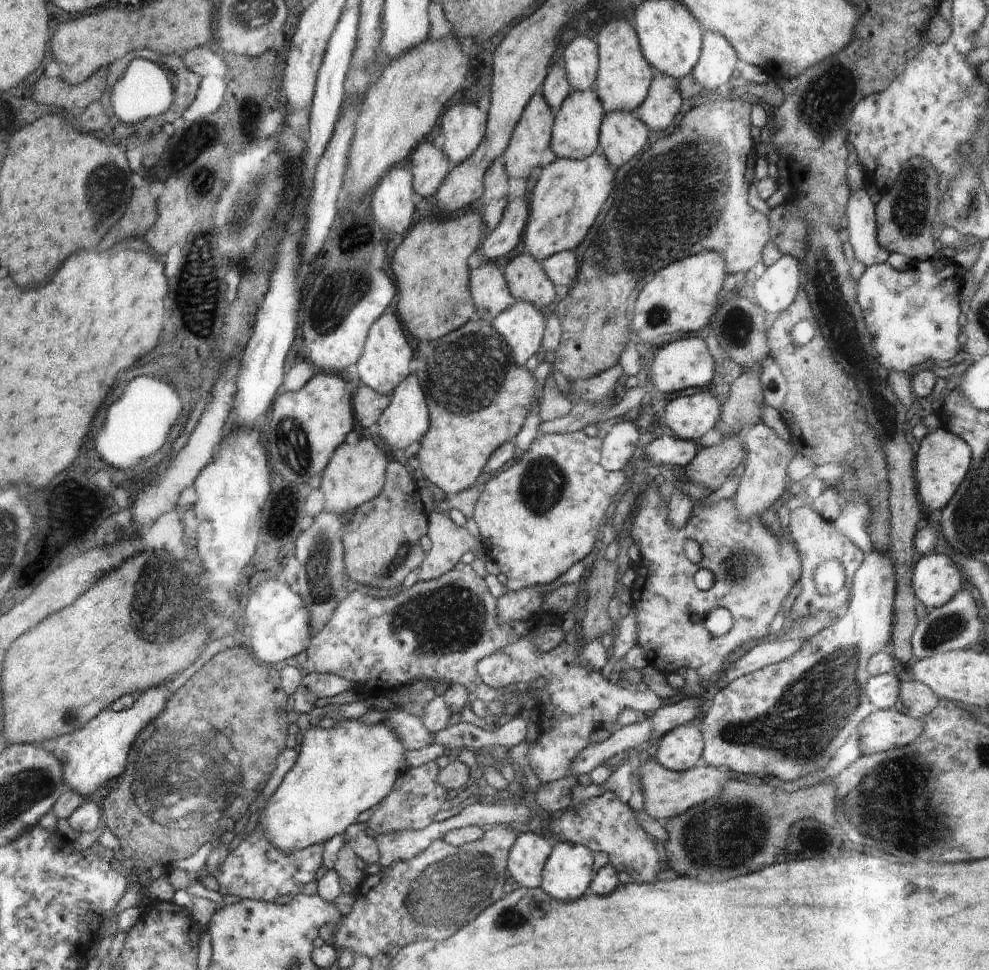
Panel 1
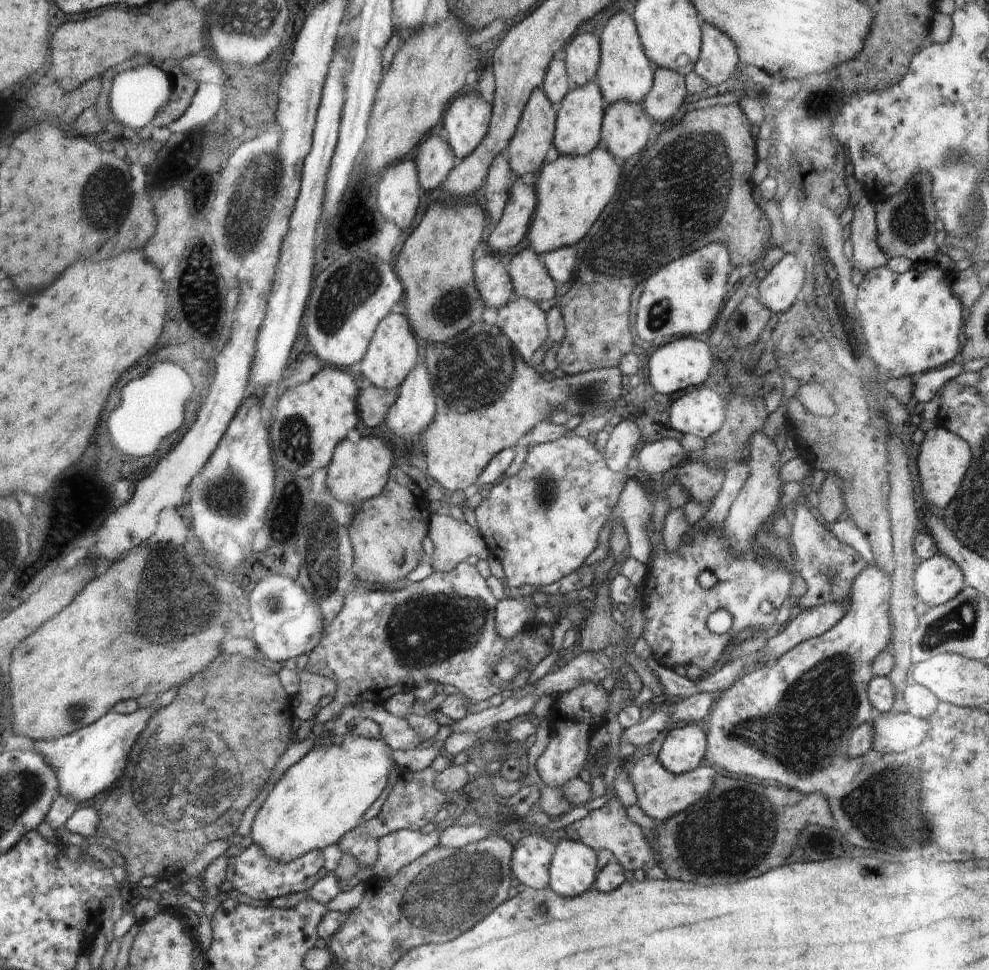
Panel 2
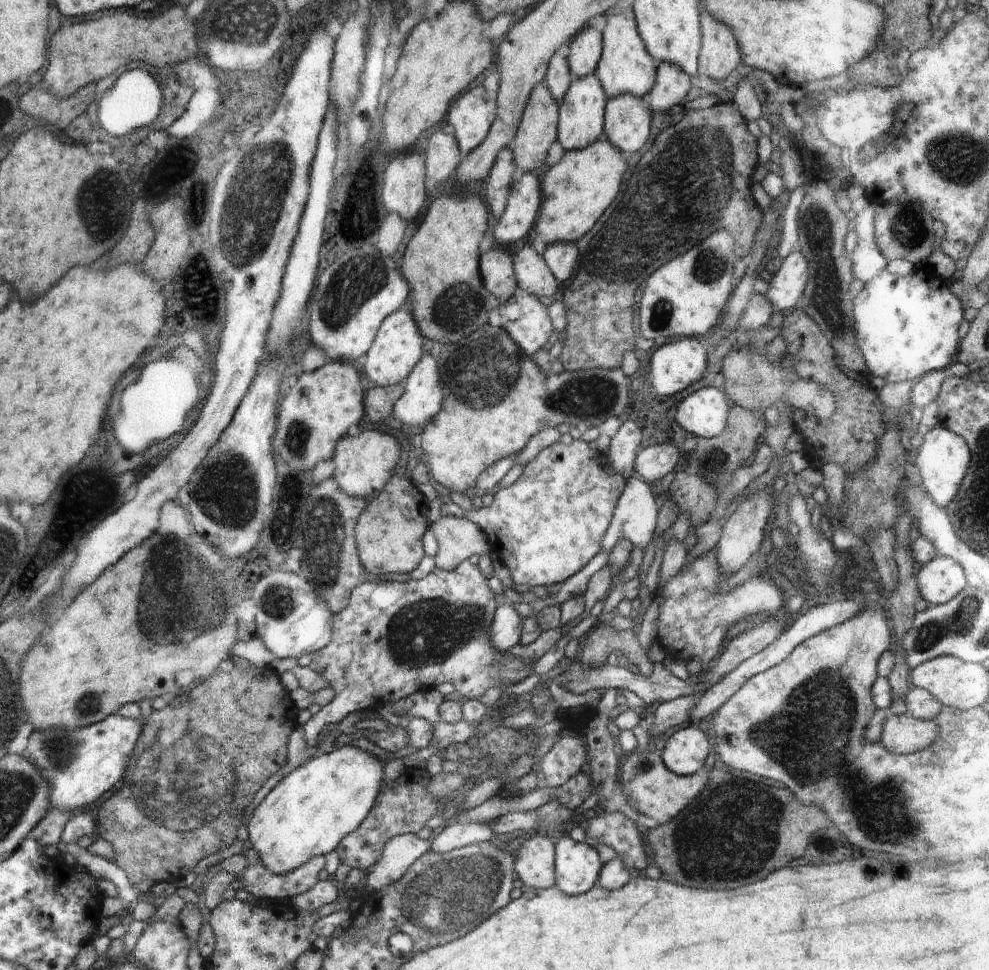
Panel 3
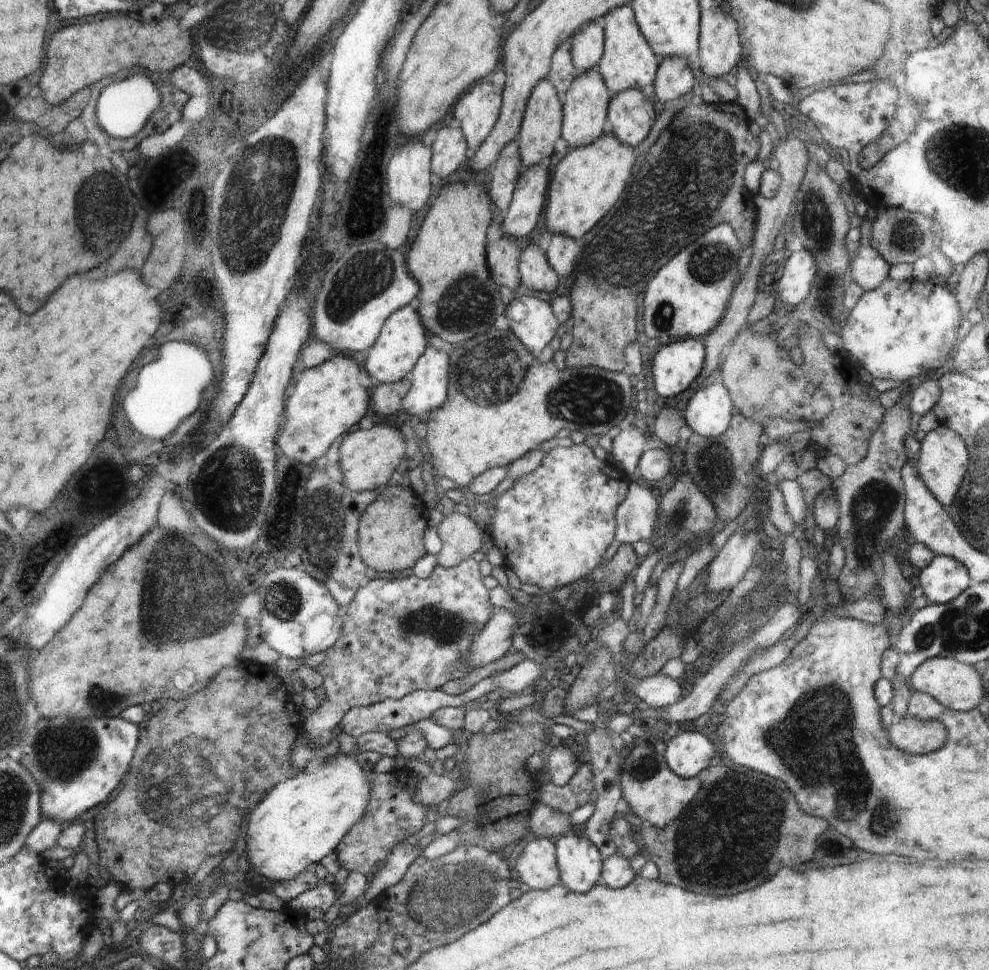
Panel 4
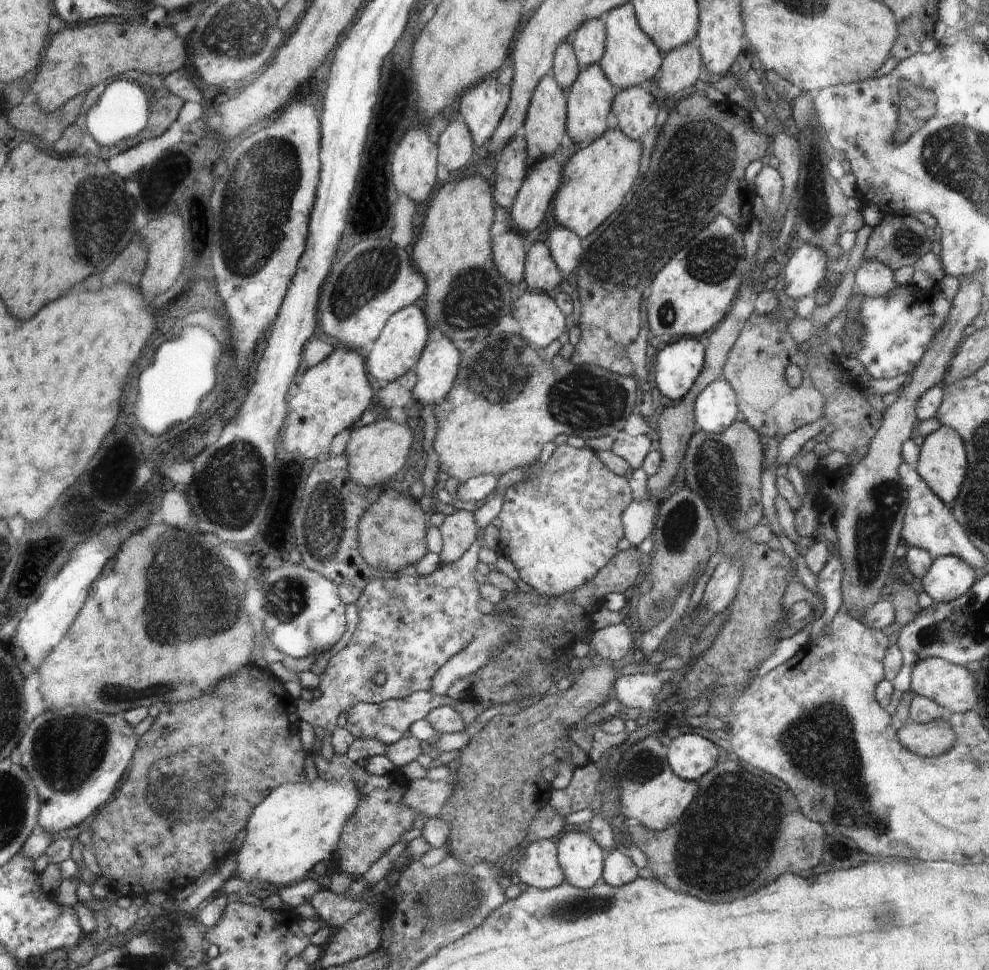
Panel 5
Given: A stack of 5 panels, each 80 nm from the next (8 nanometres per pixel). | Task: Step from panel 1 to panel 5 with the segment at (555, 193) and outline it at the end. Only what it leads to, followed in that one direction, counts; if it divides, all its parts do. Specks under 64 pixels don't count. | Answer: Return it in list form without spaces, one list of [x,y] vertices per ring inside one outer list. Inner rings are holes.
[[[612,126],[602,137],[580,149],[566,164],[564,182],[557,191],[554,205],[556,223],[573,230],[580,238],[594,232],[618,206],[636,180],[642,156],[640,140],[628,138]]]

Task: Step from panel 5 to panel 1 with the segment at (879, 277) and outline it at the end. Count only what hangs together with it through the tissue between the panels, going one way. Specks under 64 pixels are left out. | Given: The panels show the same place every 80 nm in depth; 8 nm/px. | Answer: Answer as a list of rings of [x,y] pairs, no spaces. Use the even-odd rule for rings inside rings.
[[[858,190],[847,202],[849,243],[855,259],[867,267],[886,263],[890,253],[877,241],[877,224],[874,222],[874,204],[864,190]]]

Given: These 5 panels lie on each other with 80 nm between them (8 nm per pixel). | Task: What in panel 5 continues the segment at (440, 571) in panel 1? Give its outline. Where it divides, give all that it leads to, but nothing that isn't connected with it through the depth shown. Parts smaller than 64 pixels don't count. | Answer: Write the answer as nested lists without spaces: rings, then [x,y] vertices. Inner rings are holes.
[[[447,510],[446,517],[439,526],[442,535],[441,563],[458,560],[477,540],[479,530],[476,527],[474,514],[471,511]]]

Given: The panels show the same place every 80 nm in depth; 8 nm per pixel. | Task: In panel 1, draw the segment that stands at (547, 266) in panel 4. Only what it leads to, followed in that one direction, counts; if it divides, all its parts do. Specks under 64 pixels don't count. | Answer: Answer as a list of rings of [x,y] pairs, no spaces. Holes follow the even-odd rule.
[[[524,249],[508,262],[505,278],[516,300],[531,302],[542,308],[556,298],[554,283],[548,278],[542,263]]]

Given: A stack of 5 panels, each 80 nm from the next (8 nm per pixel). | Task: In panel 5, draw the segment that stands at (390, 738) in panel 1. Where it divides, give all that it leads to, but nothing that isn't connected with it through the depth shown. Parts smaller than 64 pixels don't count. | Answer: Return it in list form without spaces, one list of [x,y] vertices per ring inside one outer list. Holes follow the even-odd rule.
[[[320,778],[314,782],[288,783],[280,785],[278,789],[268,793],[267,798],[252,813],[248,825],[248,840],[238,847],[236,869],[232,877],[238,877],[244,882],[260,880],[276,886],[294,885],[304,881],[306,874],[314,868],[314,864],[330,860],[332,852],[336,850],[344,825],[347,824],[359,804],[359,793],[352,783],[337,779],[327,781]]]

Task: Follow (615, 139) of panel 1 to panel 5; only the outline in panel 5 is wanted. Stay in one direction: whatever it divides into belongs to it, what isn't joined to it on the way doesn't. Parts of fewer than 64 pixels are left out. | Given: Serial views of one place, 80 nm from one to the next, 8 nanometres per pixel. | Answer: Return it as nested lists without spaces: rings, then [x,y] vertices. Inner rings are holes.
[[[640,85],[621,89],[620,94],[616,94],[613,114],[613,126],[631,139],[642,140],[642,134],[658,124],[656,100]]]

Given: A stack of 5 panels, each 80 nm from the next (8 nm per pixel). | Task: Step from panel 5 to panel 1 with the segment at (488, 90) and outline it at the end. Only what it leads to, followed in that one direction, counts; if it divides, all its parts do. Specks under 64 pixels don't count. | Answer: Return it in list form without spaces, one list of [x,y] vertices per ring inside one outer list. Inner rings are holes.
[[[458,102],[443,116],[441,132],[444,134],[442,150],[452,165],[466,161],[483,142],[486,128],[486,112],[476,104]]]

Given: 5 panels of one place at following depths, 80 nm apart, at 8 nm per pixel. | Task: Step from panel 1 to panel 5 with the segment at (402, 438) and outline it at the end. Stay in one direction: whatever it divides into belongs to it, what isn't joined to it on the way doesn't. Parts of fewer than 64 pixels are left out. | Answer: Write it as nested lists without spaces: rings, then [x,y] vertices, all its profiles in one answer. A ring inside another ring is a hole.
[[[446,335],[428,342],[414,368],[418,378],[415,386],[417,402],[425,406],[446,398],[458,378],[460,364],[460,352]]]

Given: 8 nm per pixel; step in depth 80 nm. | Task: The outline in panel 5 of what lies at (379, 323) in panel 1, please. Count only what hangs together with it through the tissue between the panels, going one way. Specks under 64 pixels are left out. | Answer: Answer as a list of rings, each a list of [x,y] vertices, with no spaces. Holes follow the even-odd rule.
[[[416,304],[406,306],[390,316],[382,328],[380,336],[369,345],[370,354],[368,354],[367,363],[374,380],[380,384],[387,384],[415,368],[414,364],[419,362],[418,358],[421,357],[420,354],[423,354],[422,350],[425,349],[424,346],[427,346],[426,342],[428,342],[426,319]]]

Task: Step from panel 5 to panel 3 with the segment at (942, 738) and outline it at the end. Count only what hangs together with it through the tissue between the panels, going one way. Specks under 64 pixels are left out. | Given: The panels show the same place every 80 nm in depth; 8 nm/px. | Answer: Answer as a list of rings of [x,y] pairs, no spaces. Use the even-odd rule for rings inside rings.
[[[894,715],[885,718],[880,742],[896,754],[912,755],[927,749],[939,735],[941,724],[935,719],[915,719]]]

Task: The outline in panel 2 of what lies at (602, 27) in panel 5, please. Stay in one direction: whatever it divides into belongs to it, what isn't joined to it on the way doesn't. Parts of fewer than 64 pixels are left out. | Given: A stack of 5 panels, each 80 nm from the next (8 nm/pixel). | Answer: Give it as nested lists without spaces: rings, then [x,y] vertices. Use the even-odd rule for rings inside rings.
[[[584,32],[572,38],[566,48],[566,67],[572,87],[586,85],[596,76],[602,40],[594,32]]]

